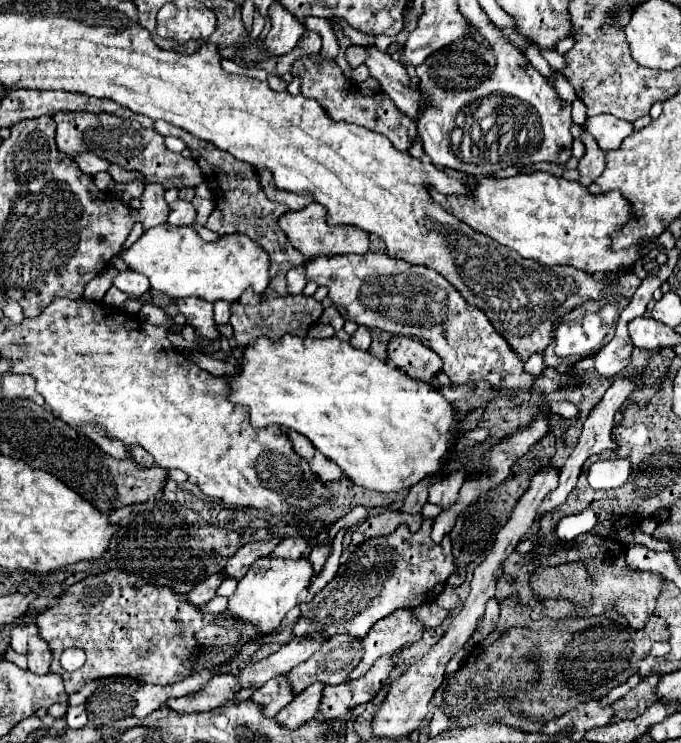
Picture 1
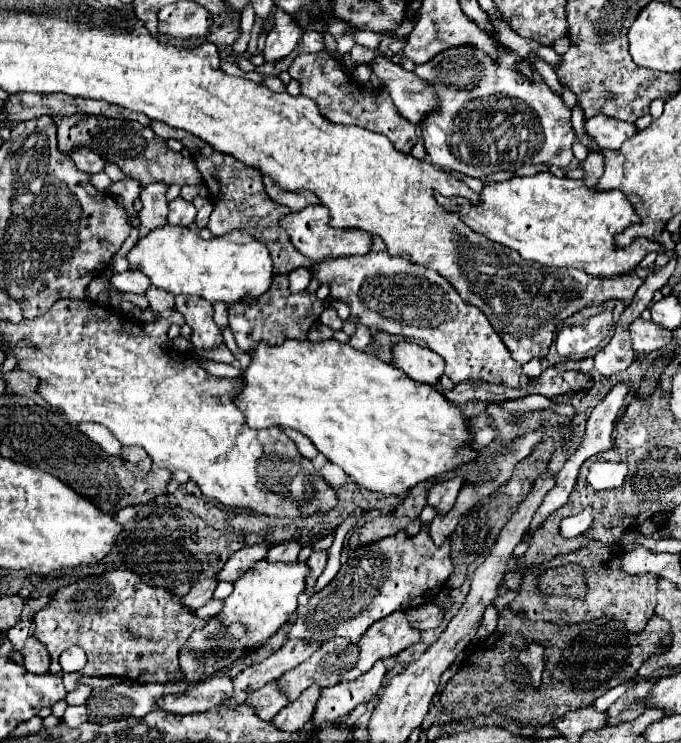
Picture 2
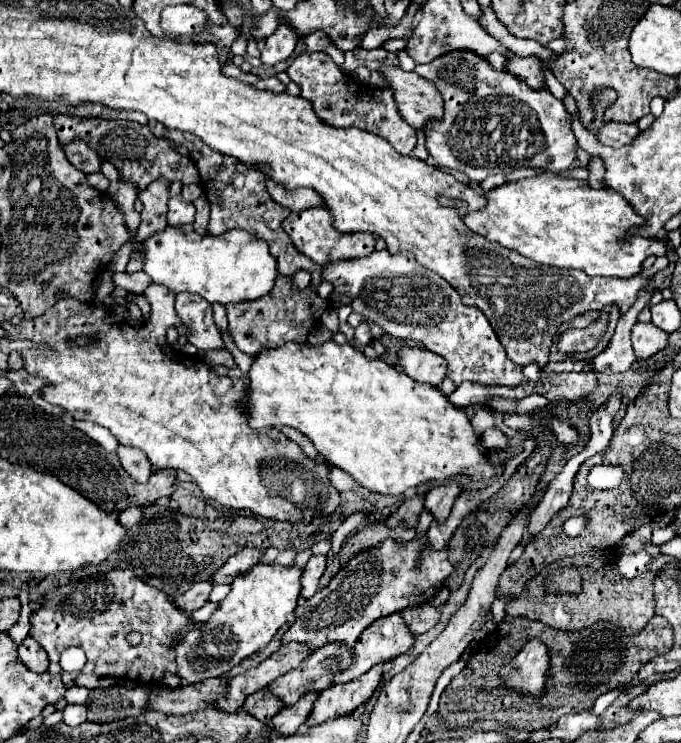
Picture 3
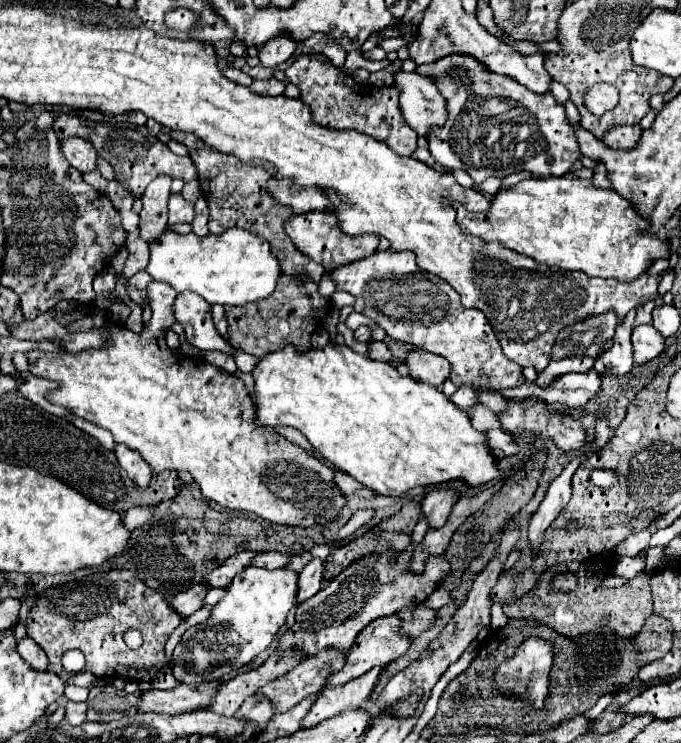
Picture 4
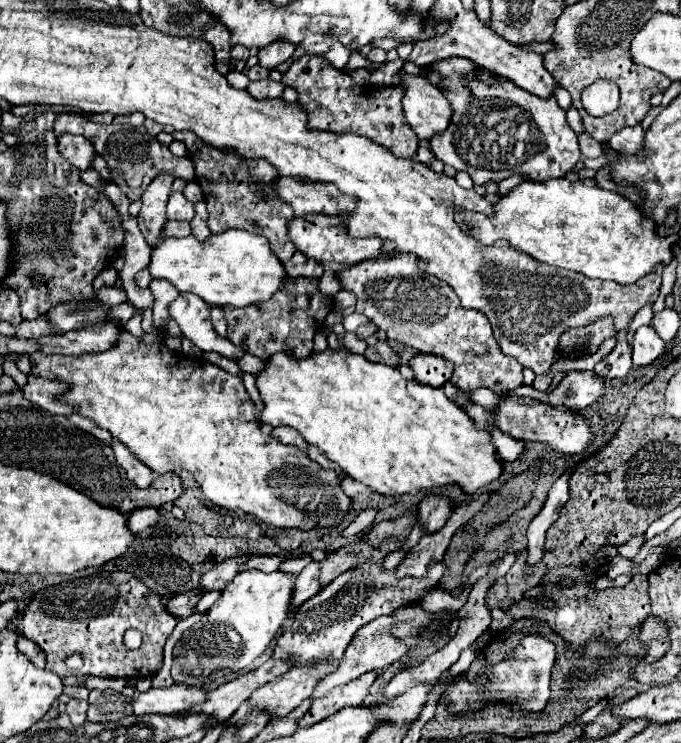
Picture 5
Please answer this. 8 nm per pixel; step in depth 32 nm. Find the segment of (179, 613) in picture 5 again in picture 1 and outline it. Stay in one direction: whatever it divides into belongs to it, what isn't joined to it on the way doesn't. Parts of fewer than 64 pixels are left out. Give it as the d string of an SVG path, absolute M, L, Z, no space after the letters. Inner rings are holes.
M214 574L214 576L206 578L204 582L196 584L196 586L186 594L186 600L188 600L192 606L196 606L196 608L204 606L208 600L212 600L212 598L214 598L216 588L220 586L220 582L222 582L222 580L224 580L224 576L220 576L220 574Z

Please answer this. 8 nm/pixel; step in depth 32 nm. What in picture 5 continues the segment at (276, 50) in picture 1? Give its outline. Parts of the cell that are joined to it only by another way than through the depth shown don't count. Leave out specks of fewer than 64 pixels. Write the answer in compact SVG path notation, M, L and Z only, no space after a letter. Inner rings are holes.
M270 44L268 48L260 48L258 50L258 58L260 58L260 66L274 70L278 64L282 64L284 60L288 60L292 56L296 48L292 44Z

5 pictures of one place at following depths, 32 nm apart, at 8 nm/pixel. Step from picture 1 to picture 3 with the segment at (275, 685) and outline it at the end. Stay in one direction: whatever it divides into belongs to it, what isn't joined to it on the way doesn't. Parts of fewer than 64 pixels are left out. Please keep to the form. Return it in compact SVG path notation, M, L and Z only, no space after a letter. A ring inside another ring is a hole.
M266 690L254 692L252 696L248 696L248 700L242 704L244 710L248 710L248 714L252 714L256 720L260 722L268 722L278 710L280 710L280 700L276 696L272 696Z

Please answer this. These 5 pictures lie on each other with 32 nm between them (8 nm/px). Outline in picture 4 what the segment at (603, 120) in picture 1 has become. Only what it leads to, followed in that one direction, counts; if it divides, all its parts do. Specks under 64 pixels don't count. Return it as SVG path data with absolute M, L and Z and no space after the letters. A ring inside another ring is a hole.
M636 124L636 126L616 126L608 132L608 136L604 136L604 144L610 146L610 148L636 148L638 140L642 136L642 128Z

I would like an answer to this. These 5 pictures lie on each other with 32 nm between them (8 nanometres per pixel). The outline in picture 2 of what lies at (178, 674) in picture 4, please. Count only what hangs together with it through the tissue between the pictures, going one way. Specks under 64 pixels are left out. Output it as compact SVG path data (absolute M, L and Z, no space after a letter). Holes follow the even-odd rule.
M256 562L242 578L234 582L232 594L224 600L224 608L208 620L208 624L190 634L190 640L182 646L180 664L186 664L184 680L204 680L216 676L220 670L230 668L242 656L262 648L276 630L288 620L288 614L296 610L298 596L304 590L304 578L308 566L304 562ZM198 654L214 656L214 660L198 660Z

